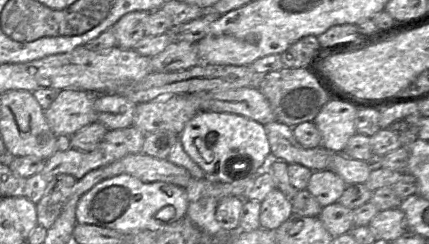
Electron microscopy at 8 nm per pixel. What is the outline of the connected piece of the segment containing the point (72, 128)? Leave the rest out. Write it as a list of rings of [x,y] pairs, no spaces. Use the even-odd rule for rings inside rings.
[[[64,89],[44,111],[46,120],[61,141],[96,122],[94,103],[97,95],[84,90]]]

